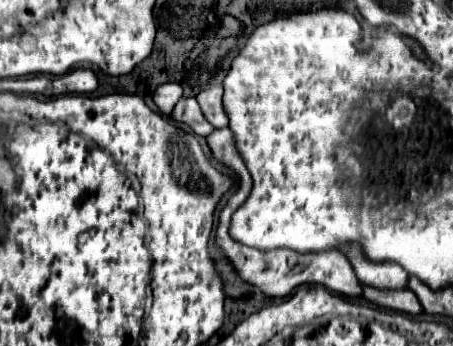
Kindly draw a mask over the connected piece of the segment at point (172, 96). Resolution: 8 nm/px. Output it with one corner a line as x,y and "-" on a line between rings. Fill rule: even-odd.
172,82
172,84
162,84
156,88
154,92
154,104
158,106
158,110
162,114
170,114
172,108
176,106
176,102
182,98
182,86

